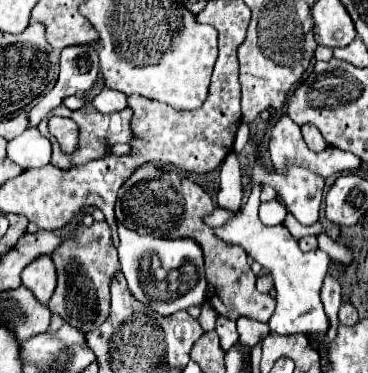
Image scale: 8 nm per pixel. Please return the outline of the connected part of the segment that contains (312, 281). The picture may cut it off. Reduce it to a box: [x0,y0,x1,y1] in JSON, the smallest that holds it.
[215,186,331,338]

